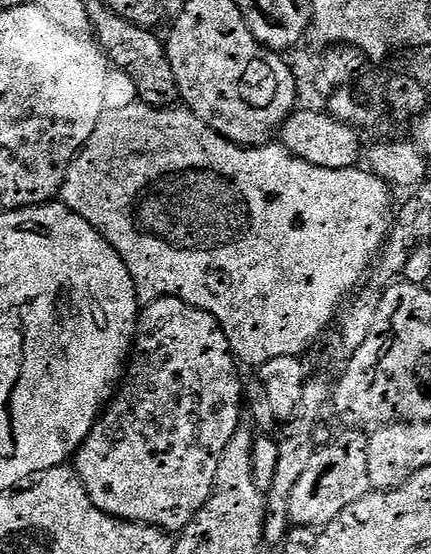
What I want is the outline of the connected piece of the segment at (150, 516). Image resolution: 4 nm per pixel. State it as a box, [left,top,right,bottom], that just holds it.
[73,298,245,533]

